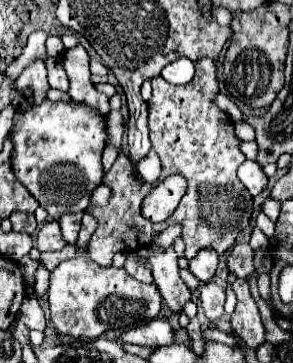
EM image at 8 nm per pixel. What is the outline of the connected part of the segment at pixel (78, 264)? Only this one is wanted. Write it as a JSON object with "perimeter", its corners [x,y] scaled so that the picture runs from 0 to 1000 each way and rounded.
{"perimeter":[[[283,592],[283,620],[263,658],[263,708],[215,719],[174,752],[167,791],[167,851],[174,890],[208,923],[256,934],[331,934],[372,912],[447,906],[461,890],[529,879],[549,851],[549,813],[529,785],[468,780],[447,758],[399,736],[345,736],[297,702],[297,675],[317,647],[317,598]]]}

